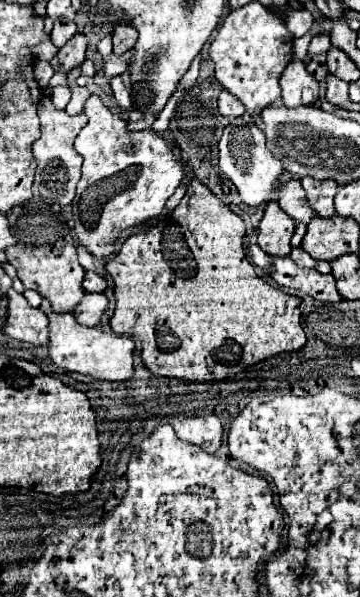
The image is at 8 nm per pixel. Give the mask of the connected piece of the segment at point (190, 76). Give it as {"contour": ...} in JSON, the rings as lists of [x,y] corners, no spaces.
{"contour":[[[200,53],[191,63],[188,71],[183,75],[178,84],[178,90],[189,89],[195,85],[199,76],[200,64],[202,61],[202,54]]]}

